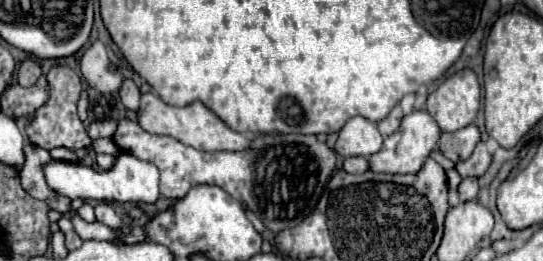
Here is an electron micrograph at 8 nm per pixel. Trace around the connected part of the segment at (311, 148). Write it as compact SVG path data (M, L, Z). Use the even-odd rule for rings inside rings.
M121 118L121 120L117 120L117 130L115 130L113 142L119 152L153 162L159 168L161 196L179 200L195 184L215 184L215 186L223 188L225 192L229 192L237 202L245 204L271 232L281 232L285 228L293 228L301 220L305 220L311 214L311 210L315 208L323 188L327 186L327 180L331 178L331 174L335 170L335 152L325 142L319 142L317 136L313 136L313 134L309 134L309 136L303 136L303 134L261 134L243 152L205 152L205 150L185 146L183 142L179 142L177 138L171 138L171 136L149 134L137 122L133 122L129 118Z

